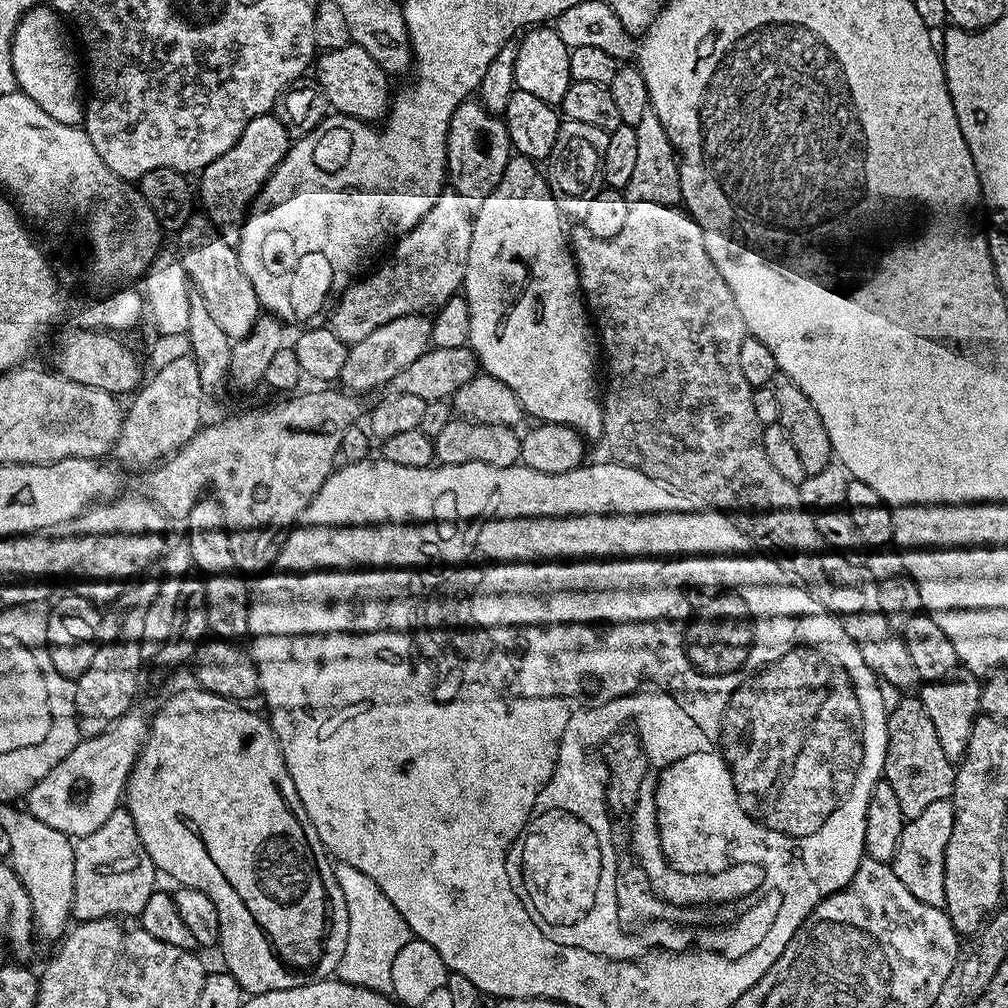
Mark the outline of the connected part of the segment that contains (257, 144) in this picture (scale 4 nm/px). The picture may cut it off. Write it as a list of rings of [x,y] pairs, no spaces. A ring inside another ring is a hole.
[[[274,114],[259,116],[250,121],[246,130],[210,166],[199,173],[200,188],[198,184],[198,200],[204,203],[203,215],[218,230],[222,238],[230,245],[236,245],[240,240],[240,227],[244,225],[244,218],[248,214],[256,195],[264,189],[264,183],[270,178],[270,174],[280,165],[282,158],[290,147],[290,137],[286,126],[278,122]]]

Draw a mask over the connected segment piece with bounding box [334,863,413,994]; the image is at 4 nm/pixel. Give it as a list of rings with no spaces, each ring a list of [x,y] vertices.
[[[337,863],[334,875],[338,890],[342,890],[342,898],[346,898],[346,914],[350,918],[350,934],[346,938],[346,950],[336,967],[335,979],[375,992],[391,993],[390,966],[394,966],[394,958],[402,946],[413,939],[406,918],[394,910],[394,902],[390,902],[390,898],[386,898],[386,894],[382,894],[382,890],[362,874],[362,870]]]

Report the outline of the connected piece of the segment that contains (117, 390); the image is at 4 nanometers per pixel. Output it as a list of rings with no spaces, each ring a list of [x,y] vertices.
[[[76,326],[73,332],[68,332],[56,344],[56,357],[53,358],[51,367],[59,372],[61,376],[70,378],[74,382],[82,382],[82,386],[94,386],[94,390],[106,390],[117,398],[127,397],[135,393],[141,387],[140,360],[120,340],[115,340],[115,335],[104,330],[91,330]]]

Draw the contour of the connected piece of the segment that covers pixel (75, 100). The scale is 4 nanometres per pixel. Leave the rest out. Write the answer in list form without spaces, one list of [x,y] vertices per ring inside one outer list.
[[[51,6],[32,8],[18,22],[12,35],[12,65],[17,89],[25,92],[54,122],[79,125],[84,118],[85,101],[80,100],[82,68],[76,65],[72,53],[72,40],[68,37],[69,25]]]

